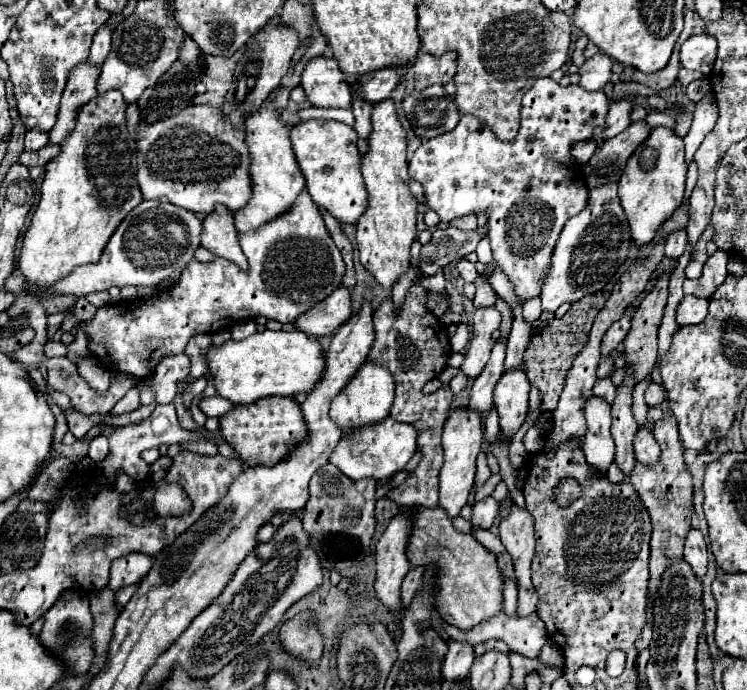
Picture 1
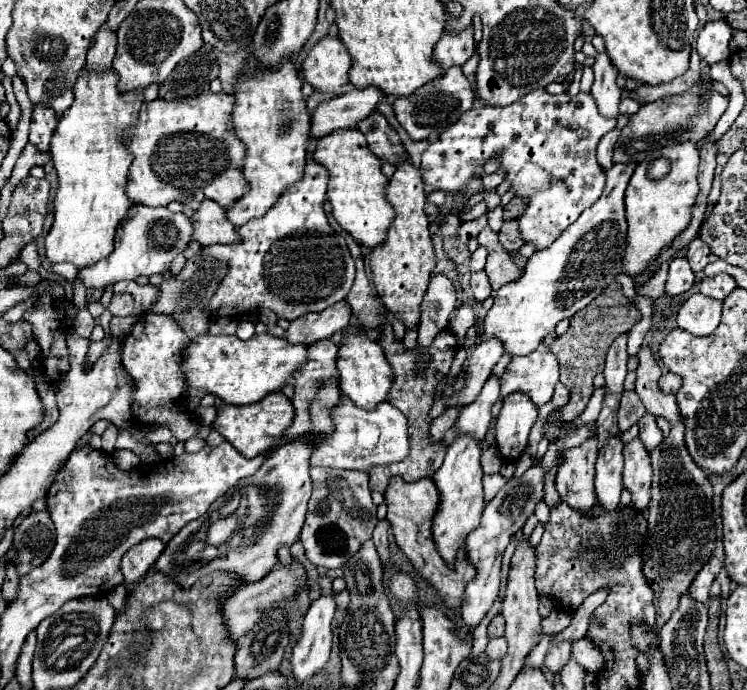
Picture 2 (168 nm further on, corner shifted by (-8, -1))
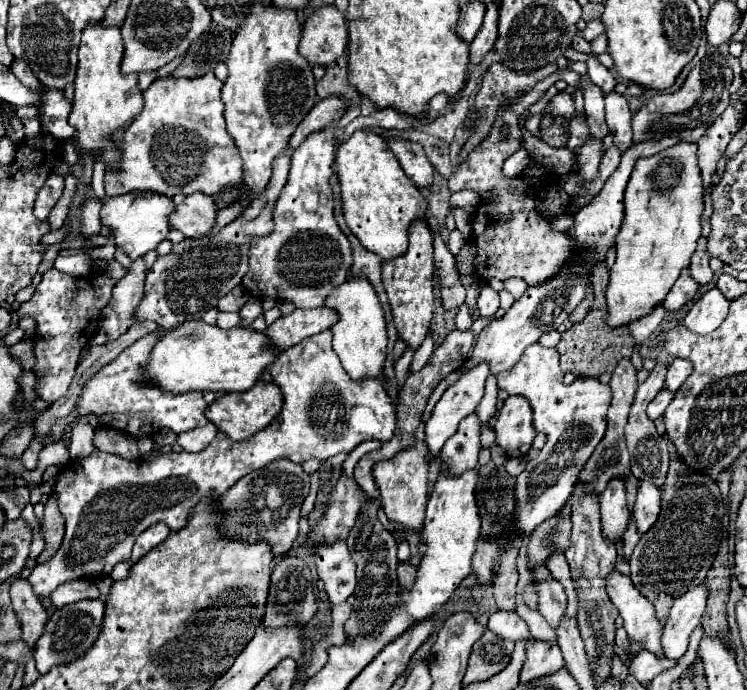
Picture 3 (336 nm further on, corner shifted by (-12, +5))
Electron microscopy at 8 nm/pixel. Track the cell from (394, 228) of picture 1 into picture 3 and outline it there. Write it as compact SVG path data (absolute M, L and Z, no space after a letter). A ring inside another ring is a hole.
M416 219L412 227L408 229L408 239L410 243L404 255L398 255L382 263L382 283L388 293L398 335L410 347L418 349L430 329L432 305L434 305L434 279L432 279L434 277L434 245L432 245L432 231L428 223Z

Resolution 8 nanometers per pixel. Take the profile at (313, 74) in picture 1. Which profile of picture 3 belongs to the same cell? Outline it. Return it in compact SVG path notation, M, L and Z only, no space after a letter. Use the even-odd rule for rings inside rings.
M322 7L318 13L308 15L304 21L304 31L300 39L300 55L310 63L310 65L332 65L336 59L346 55L348 47L348 29L346 29L346 19L342 13L338 13L336 7Z

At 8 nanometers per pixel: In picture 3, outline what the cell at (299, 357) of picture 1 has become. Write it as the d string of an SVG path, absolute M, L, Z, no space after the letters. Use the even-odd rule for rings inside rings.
M202 319L188 321L174 331L166 331L152 349L152 361L144 373L146 381L158 383L172 393L184 391L224 391L246 393L252 389L268 365L280 355L280 351L268 341L266 333L250 327L220 329L208 325Z

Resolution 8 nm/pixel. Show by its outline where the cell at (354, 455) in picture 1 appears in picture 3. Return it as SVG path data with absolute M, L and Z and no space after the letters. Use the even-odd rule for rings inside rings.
M322 331L318 335L312 335L298 345L288 347L282 351L280 357L268 367L276 385L280 385L284 395L284 409L280 411L280 417L268 425L268 429L262 429L256 433L256 437L248 441L232 441L230 437L214 439L206 449L198 453L166 453L156 459L136 459L128 461L120 455L104 453L100 449L94 449L86 459L74 459L66 463L56 479L54 491L58 495L58 507L60 513L66 519L66 533L60 549L56 551L56 557L52 557L46 563L40 563L32 569L28 581L34 587L36 597L50 597L52 591L68 581L76 579L90 579L98 581L102 577L108 577L116 563L128 561L130 551L134 545L134 539L146 531L154 523L166 523L174 533L180 531L188 519L192 509L202 499L216 499L222 497L228 487L232 487L240 477L262 469L264 465L272 463L274 459L288 457L294 463L304 463L308 459L328 459L338 453L350 453L364 441L380 441L386 443L394 437L396 431L396 411L394 403L388 397L386 389L380 381L364 381L364 385L354 385L354 381L348 377L348 373L342 369L334 349L332 349L332 333Z

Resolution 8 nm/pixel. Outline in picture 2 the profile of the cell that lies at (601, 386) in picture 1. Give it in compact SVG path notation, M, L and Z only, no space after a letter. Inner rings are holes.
M624 391L622 393L622 403L620 403L620 409L618 409L618 427L620 427L620 431L622 433L628 431L644 413L646 413L644 403L636 395L636 391Z

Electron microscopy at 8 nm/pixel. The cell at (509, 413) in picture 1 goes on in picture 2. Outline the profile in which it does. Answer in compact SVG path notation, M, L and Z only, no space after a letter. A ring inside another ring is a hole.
M512 393L502 403L504 405L494 427L496 441L502 457L516 463L516 457L520 457L528 445L528 435L538 419L538 411L524 393Z

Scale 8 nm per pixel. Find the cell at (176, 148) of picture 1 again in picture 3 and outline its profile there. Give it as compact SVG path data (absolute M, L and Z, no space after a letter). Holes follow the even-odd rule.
M208 73L198 79L156 79L144 91L144 109L132 121L130 129L118 133L116 137L122 143L122 169L120 173L106 173L106 195L124 195L130 191L152 191L166 197L174 197L176 193L192 195L206 193L210 197L218 197L226 187L236 187L242 181L242 161L236 149L236 143L226 131L224 125L224 103L220 99L222 81Z

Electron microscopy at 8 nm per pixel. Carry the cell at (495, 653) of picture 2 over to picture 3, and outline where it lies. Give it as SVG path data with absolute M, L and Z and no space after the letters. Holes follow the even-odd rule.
M504 611L492 613L490 619L488 619L488 631L496 633L500 639L510 639L510 641L518 641L520 637L528 637L528 627L518 617L516 611L512 611L512 613L504 613Z

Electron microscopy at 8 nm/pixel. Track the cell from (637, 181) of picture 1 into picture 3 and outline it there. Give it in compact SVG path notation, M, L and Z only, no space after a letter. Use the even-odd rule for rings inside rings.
M676 143L648 159L636 161L624 195L624 221L616 237L616 263L610 271L610 285L606 291L608 325L626 325L642 315L648 315L676 283L680 271L690 265L690 257L700 239L700 213L702 203L702 177L696 163L696 143Z

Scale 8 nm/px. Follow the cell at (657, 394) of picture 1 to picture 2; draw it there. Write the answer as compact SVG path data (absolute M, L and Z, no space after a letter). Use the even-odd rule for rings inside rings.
M664 373L662 377L660 377L660 389L664 391L664 393L676 393L678 389L680 389L680 385L682 385L682 379L680 379L680 375L676 375L676 373Z

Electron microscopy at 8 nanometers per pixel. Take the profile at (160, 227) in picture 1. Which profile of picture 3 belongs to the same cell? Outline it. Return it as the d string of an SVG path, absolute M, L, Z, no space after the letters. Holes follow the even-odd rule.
M97 157L93 164L91 187L97 196L104 201L102 223L106 227L114 229L116 247L134 261L138 257L144 257L148 251L156 249L158 243L162 243L164 239L168 239L168 233L172 231L170 215L174 211L174 203L172 203L172 199L160 197L156 193L126 193L120 197L108 197L104 191L105 172L104 164Z

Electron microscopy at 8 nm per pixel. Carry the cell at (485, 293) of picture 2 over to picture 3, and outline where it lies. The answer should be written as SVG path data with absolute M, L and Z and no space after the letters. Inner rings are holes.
M482 283L482 291L478 295L478 311L480 311L480 315L482 317L492 317L498 307L500 307L498 293L488 283Z

